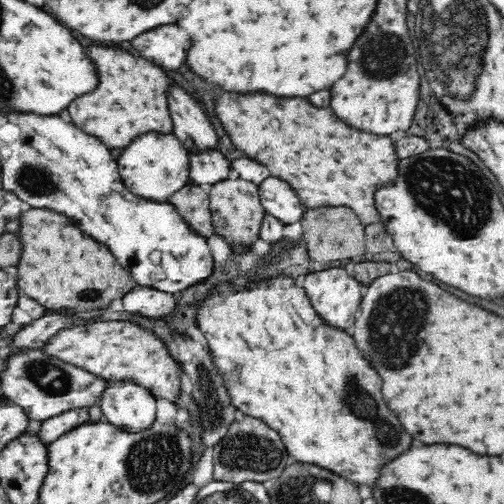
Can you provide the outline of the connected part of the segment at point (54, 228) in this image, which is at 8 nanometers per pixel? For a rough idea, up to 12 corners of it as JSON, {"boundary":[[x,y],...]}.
{"boundary":[[25,208],[18,286],[51,312],[139,284],[56,211]]}

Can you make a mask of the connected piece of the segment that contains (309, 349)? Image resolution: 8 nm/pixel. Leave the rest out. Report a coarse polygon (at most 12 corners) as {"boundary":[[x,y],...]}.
{"boundary":[[288,277],[198,324],[236,409],[373,492],[414,436]]}

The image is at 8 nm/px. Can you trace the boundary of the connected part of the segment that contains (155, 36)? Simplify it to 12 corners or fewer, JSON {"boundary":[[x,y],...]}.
{"boundary":[[176,23],[129,41],[137,56],[170,70],[182,66],[186,32]]}

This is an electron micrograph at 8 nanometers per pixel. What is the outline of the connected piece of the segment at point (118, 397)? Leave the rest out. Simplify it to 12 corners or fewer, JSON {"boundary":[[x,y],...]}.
{"boundary":[[132,382],[113,383],[102,420],[132,435],[161,418],[156,399]]}

